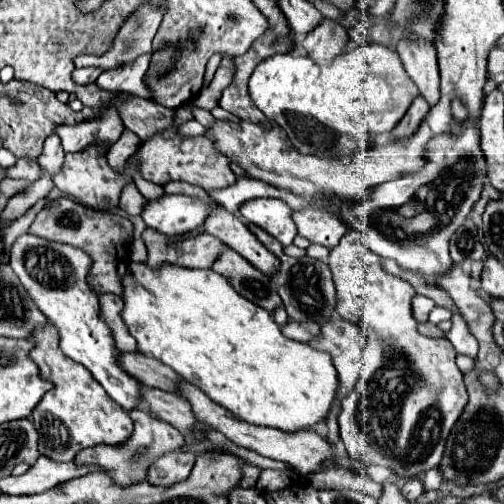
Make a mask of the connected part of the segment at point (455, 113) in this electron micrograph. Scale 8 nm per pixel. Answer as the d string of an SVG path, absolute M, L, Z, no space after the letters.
M454 99L450 107L452 107L452 117L454 117L454 121L462 125L462 123L466 121L466 117L468 117L468 111L466 111L466 105L464 105L462 101L458 101L458 99Z

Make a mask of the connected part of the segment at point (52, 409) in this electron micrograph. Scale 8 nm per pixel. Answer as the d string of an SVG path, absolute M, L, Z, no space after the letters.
M46 325L46 329L36 329L34 335L36 347L32 349L32 359L38 363L42 377L52 381L56 387L50 389L38 403L38 407L32 413L34 427L40 435L38 439L38 451L40 455L54 459L54 461L74 461L80 449L96 447L96 445L122 445L132 435L132 419L126 411L122 411L120 405L114 405L110 397L106 397L106 391L94 377L90 377L90 371L84 365L78 365L66 357L58 343L60 335L52 325Z

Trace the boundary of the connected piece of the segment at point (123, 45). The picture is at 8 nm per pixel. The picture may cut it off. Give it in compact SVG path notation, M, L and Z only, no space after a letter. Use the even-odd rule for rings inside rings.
M152 1L142 5L126 25L118 31L114 45L110 53L102 57L76 57L76 63L92 63L94 67L100 69L114 69L120 67L122 63L134 61L142 53L152 51L152 39L160 27L164 15L164 3L160 3L160 9L152 9Z

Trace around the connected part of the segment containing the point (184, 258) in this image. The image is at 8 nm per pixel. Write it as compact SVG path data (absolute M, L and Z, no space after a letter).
M146 229L142 239L148 247L146 265L150 269L158 269L164 263L176 267L188 267L188 269L210 269L220 249L224 249L222 241L210 237L208 233L178 241L178 237L166 237L166 235L158 235L152 229Z

